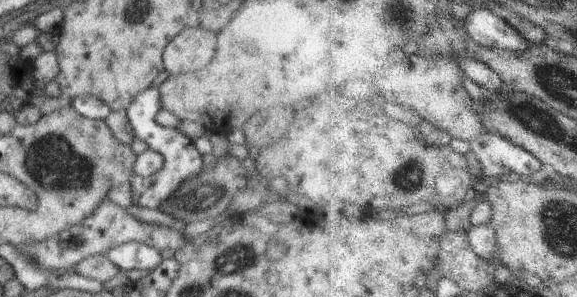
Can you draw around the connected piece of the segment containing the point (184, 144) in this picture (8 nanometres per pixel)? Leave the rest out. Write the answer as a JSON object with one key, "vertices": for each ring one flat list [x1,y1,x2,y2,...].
{"vertices":[[150,87,136,94,126,109,135,137,146,141,150,149,157,151,163,157,163,166,156,173,146,177,132,175,128,181,131,184,133,203,138,207,148,207,148,209,160,209,164,203,172,201,177,189,205,169,202,168,204,166,202,156,200,157,201,153,196,151,192,140,184,136,180,130,162,127,155,120,155,115,162,109,159,101,158,89]]}

